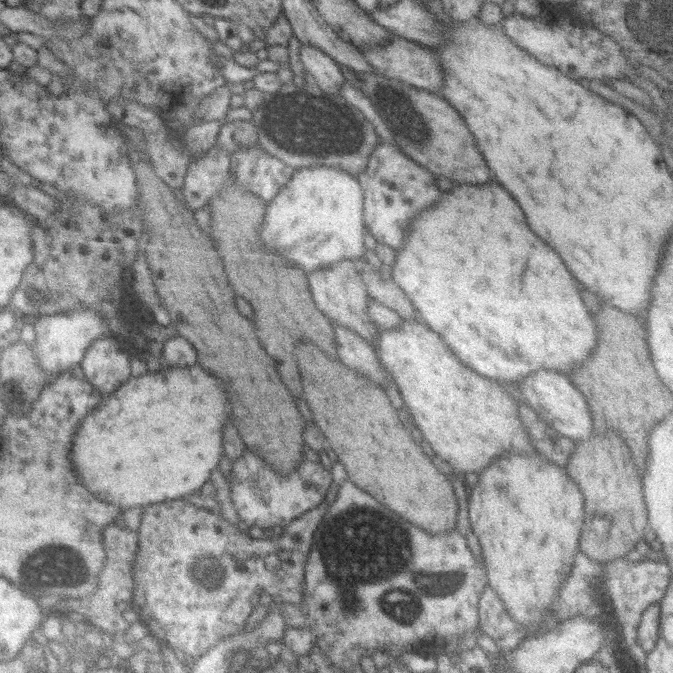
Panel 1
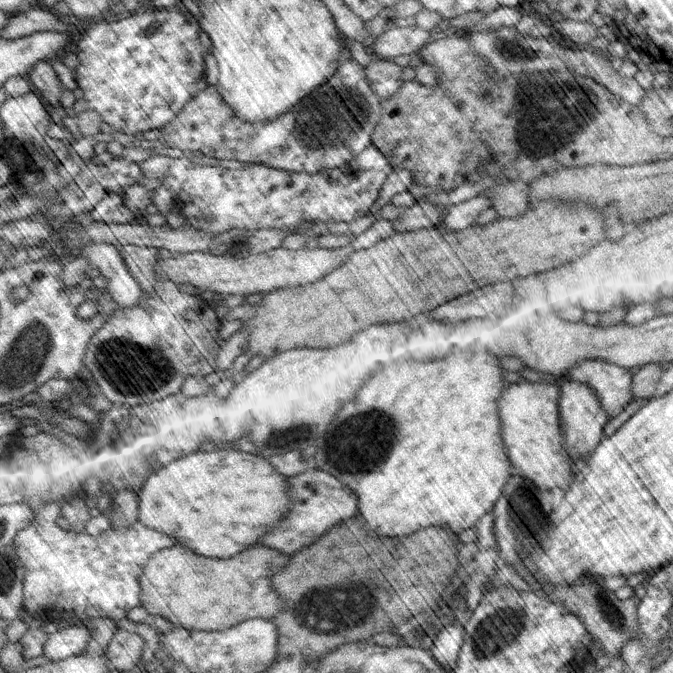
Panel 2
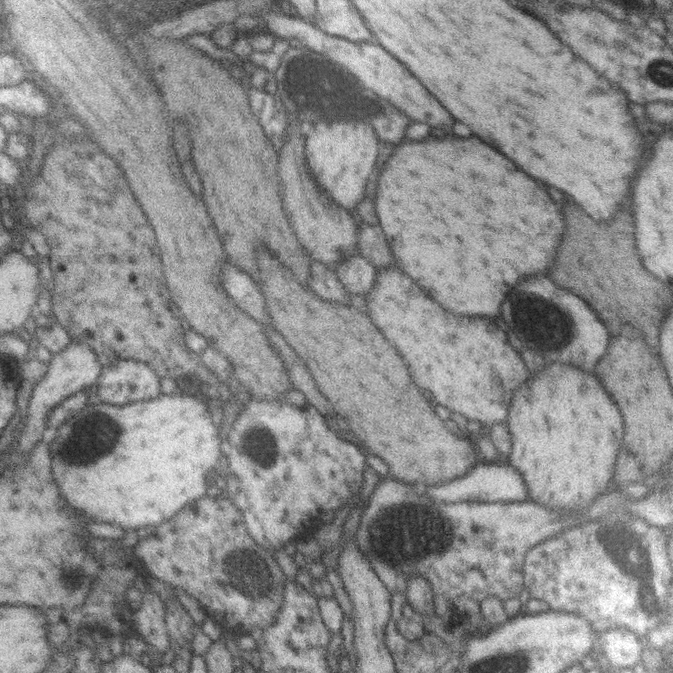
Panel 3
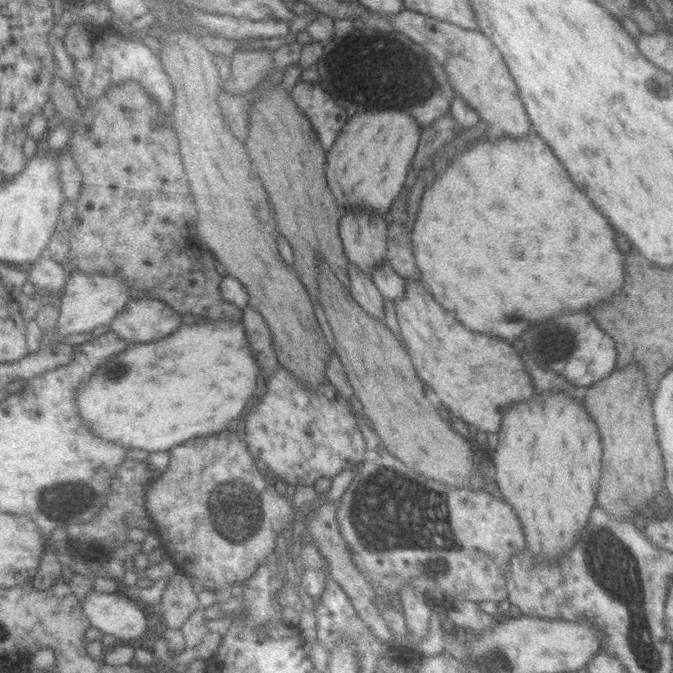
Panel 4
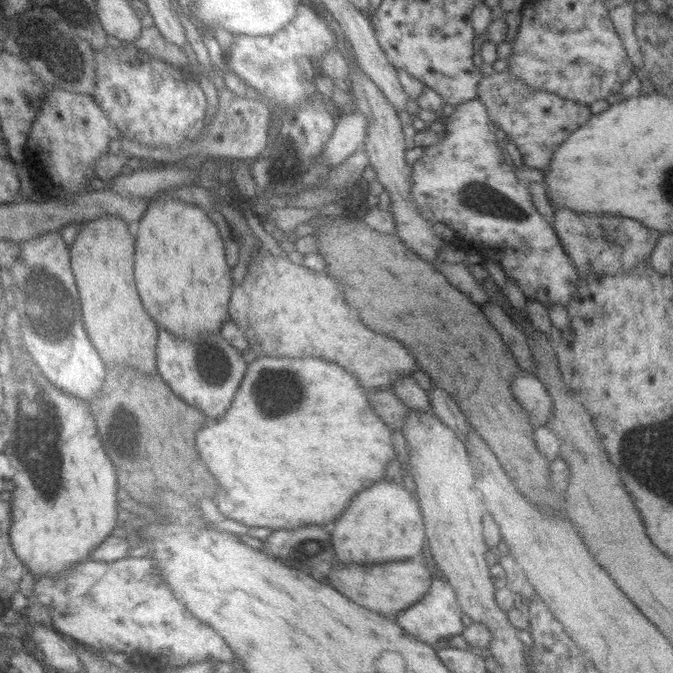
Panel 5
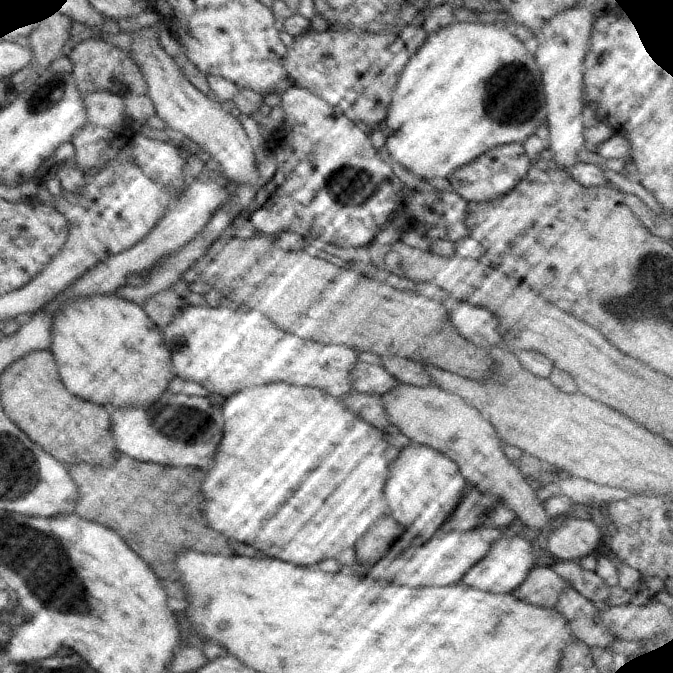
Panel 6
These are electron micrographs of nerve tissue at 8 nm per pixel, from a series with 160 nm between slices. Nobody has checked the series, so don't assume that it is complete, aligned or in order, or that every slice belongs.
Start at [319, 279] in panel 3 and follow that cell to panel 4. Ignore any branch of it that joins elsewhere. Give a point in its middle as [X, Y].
[364, 291]

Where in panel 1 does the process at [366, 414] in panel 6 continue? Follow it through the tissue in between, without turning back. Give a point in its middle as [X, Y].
[385, 291]

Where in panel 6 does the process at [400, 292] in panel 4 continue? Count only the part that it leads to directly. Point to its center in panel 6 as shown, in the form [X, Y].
[373, 378]

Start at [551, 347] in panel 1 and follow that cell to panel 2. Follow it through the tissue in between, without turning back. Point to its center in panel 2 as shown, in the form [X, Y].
[420, 445]

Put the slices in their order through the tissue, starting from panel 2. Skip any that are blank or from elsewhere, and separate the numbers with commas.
2, 5, 6, 3, 4, 1

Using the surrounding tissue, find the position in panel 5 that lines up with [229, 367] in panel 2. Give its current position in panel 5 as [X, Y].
[317, 251]

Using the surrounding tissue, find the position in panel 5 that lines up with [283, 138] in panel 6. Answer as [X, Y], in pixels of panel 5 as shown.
[432, 137]

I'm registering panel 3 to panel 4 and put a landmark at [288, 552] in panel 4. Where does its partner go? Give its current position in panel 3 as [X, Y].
[307, 601]

